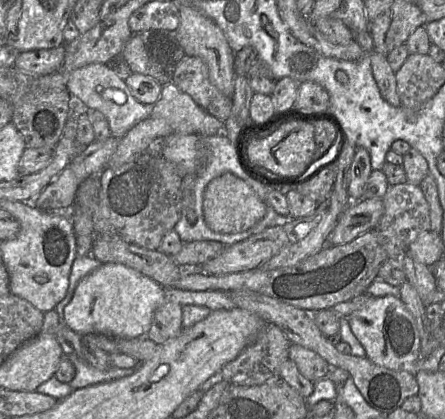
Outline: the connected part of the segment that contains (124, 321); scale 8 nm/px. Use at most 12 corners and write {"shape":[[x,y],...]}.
{"shape":[[117,263],[77,284],[64,324],[144,337],[165,287]]}

